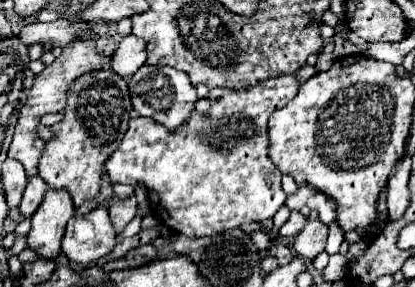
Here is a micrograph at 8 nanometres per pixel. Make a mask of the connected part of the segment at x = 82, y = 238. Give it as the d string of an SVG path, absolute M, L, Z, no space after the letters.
M100 206L84 216L70 218L62 242L62 252L68 256L68 260L90 264L110 254L114 246L116 232L110 224L108 210Z

